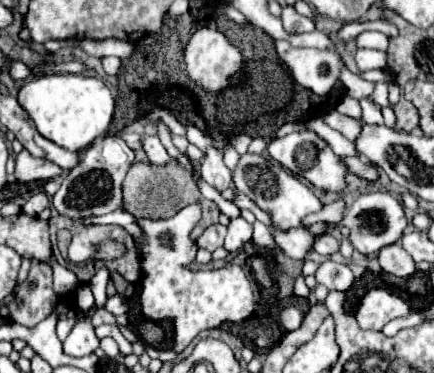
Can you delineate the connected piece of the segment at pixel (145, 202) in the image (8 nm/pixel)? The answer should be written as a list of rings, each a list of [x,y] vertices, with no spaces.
[[[174,158],[170,160],[170,164],[164,164],[164,166],[156,166],[150,162],[134,162],[126,174],[122,188],[124,188],[124,210],[136,218],[152,218],[152,220],[170,218],[188,204],[194,204],[194,202],[202,204],[202,220],[192,230],[192,234],[190,234],[192,240],[196,240],[210,224],[218,222],[220,212],[218,212],[216,204],[206,200],[200,194],[196,182],[192,180],[192,174],[186,172],[186,168],[182,168],[182,164],[178,164],[178,160],[174,160]]]

